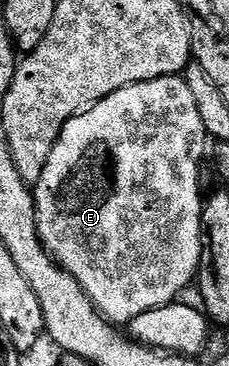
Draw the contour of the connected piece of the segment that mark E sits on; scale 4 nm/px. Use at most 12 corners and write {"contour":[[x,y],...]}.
{"contour":[[185,78],[64,125],[38,235],[115,325],[202,252],[208,136]]}

